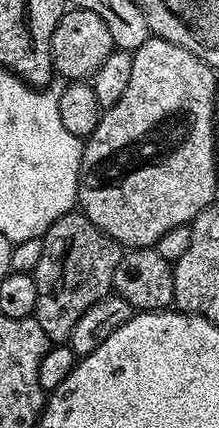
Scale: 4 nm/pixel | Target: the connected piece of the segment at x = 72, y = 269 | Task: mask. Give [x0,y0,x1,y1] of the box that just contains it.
[38,215,122,321]

